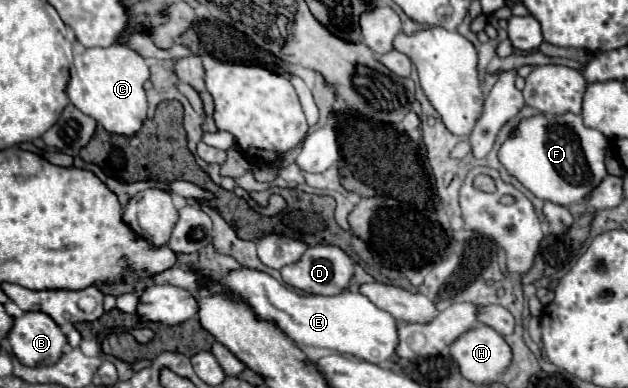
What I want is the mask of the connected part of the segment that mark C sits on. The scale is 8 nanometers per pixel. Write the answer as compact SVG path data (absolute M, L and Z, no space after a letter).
M126 44L108 48L86 48L74 62L74 72L66 86L70 102L84 114L92 116L108 132L134 136L146 120L144 82L150 78L146 60Z

